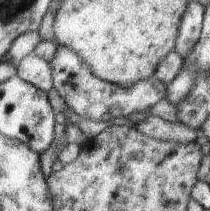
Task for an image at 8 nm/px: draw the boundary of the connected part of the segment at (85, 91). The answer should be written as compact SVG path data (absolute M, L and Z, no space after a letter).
M58 45L54 58L50 62L52 68L53 89L57 90L65 104L82 118L93 121L111 120L111 118L127 118L133 112L150 109L161 98L166 96L166 84L154 77L137 81L132 85L111 84L96 77L89 65L71 48Z

